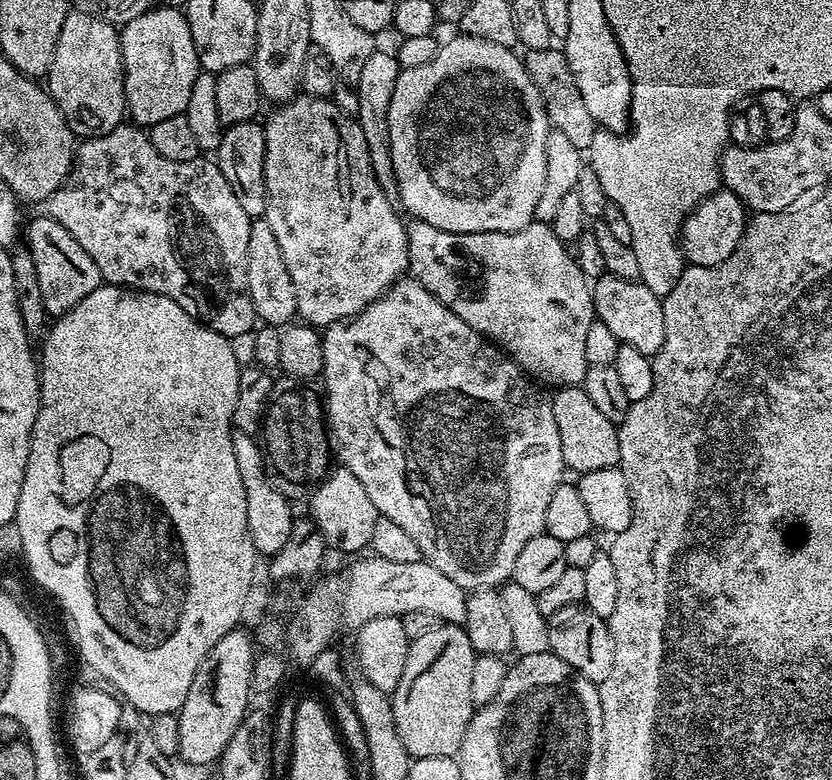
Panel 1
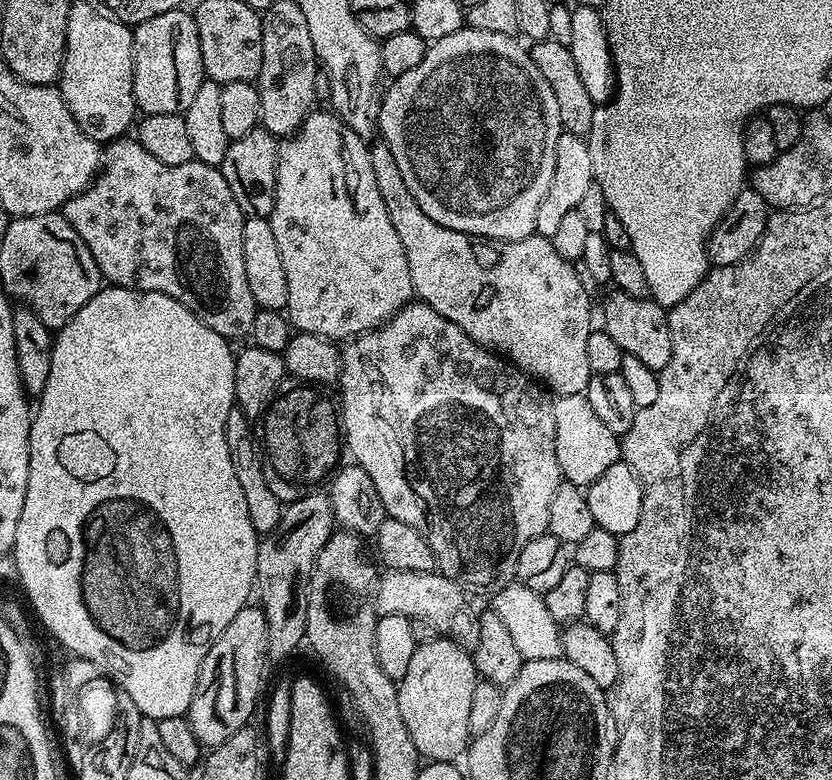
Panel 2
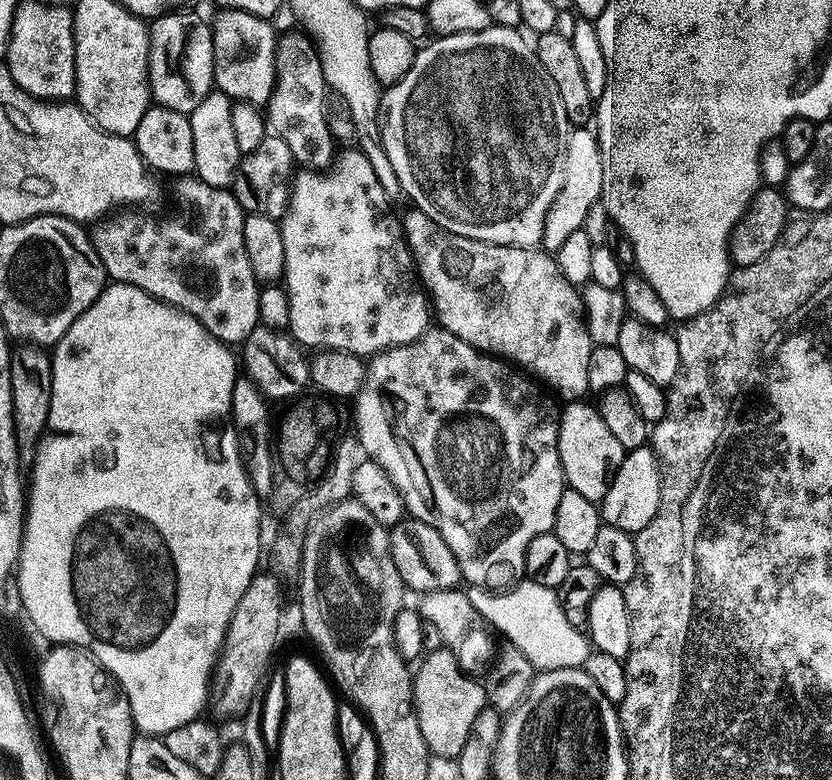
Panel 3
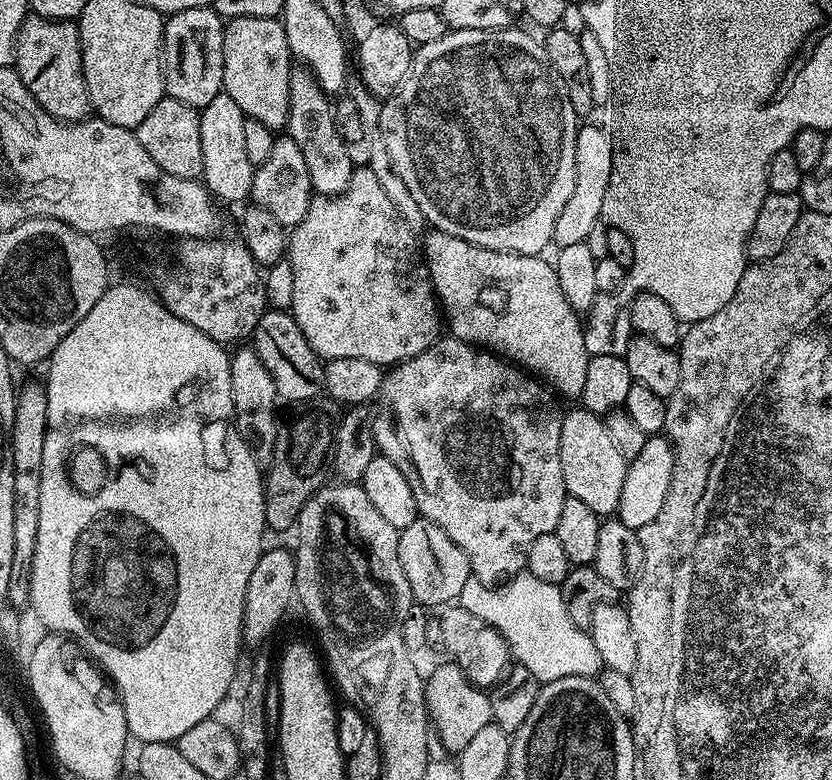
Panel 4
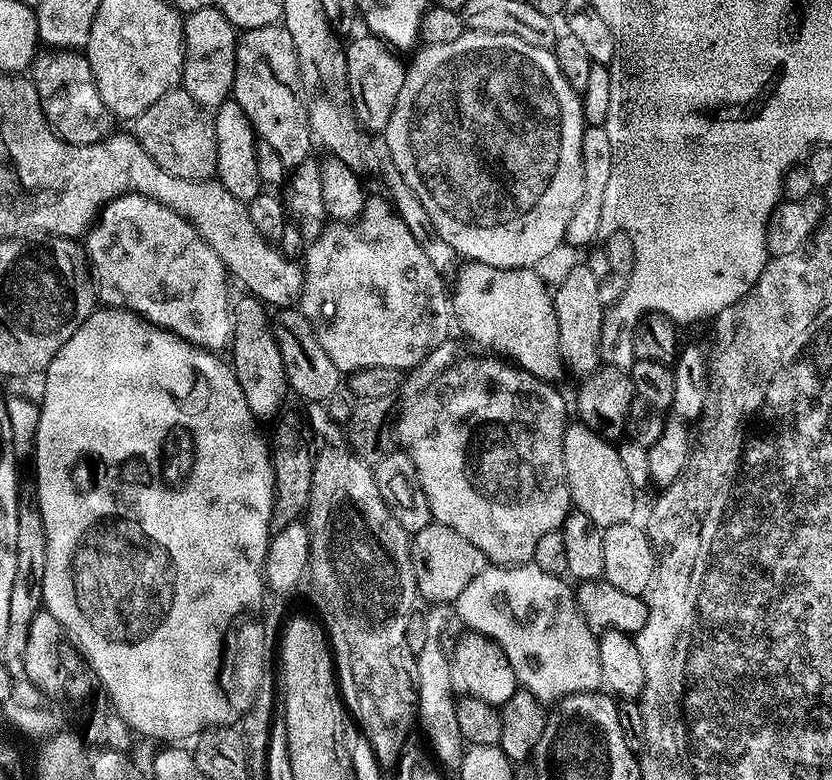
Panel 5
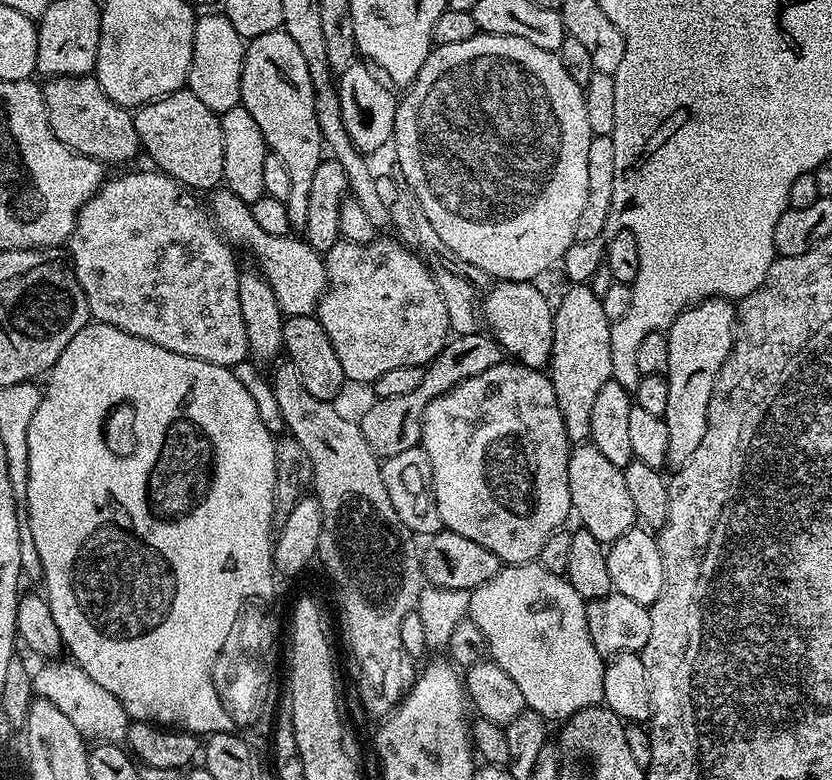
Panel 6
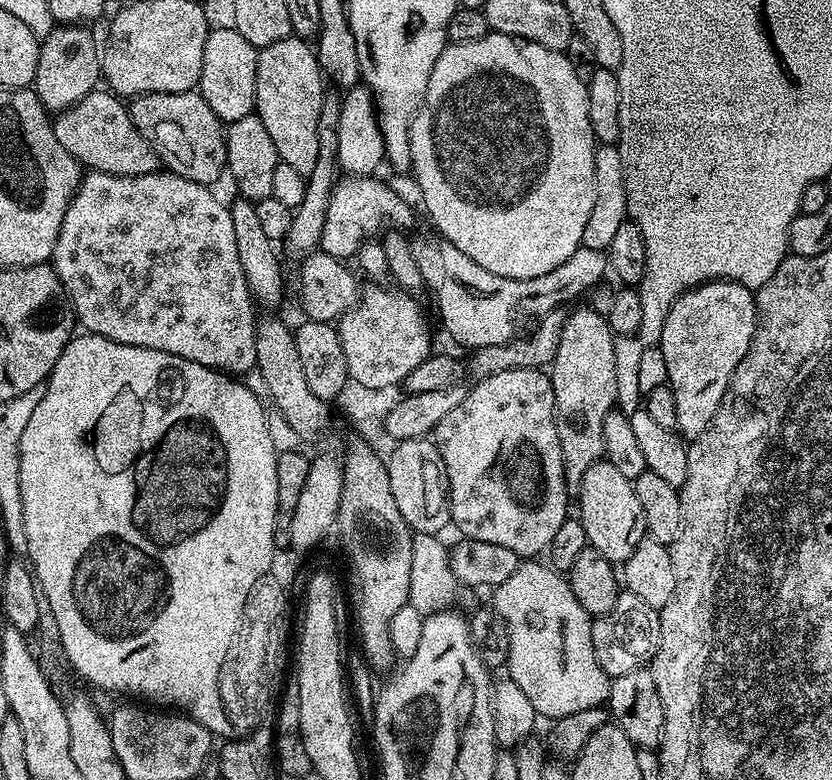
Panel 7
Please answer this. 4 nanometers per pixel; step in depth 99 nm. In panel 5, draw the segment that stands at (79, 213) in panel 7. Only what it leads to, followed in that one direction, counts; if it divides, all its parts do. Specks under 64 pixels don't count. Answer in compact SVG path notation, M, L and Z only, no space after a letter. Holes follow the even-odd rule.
M129 193L126 196L120 196L117 200L112 200L107 205L99 218L93 223L92 227L86 233L86 251L88 253L88 263L94 281L96 294L101 305L110 308L126 308L144 319L157 324L160 328L172 332L175 336L181 336L184 340L190 342L199 348L206 348L209 352L219 353L220 348L227 349L232 339L232 325L234 323L233 315L230 313L230 304L228 308L228 284L230 277L225 269L223 262L206 246L206 242L201 236L192 229L188 221L174 214L172 210L162 207L156 200L149 199L148 196L139 196L136 193Z

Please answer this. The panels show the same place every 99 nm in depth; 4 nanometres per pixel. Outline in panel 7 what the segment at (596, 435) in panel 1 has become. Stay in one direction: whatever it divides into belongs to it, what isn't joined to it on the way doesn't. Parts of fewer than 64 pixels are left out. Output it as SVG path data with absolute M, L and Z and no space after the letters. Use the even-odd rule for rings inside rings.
M602 458L597 464L590 466L590 470L586 470L578 486L578 492L580 492L578 519L582 522L582 530L586 530L589 545L592 549L598 550L598 554L602 554L613 566L623 565L624 561L630 558L630 554L634 554L634 550L646 539L642 502L638 502L635 483L626 479L607 458Z

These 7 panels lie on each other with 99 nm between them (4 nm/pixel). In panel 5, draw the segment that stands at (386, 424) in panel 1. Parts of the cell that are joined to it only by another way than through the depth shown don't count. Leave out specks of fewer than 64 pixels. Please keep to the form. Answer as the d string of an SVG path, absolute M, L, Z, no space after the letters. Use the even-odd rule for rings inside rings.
M476 354L480 356L468 356L457 359L444 372L439 372L426 386L426 390L419 393L413 404L404 408L404 413L399 413L394 424L395 443L407 454L410 462L414 464L414 470L418 474L420 491L426 494L426 502L432 511L433 521L442 526L450 526L450 530L458 530L466 542L474 542L478 550L482 550L485 561L496 566L515 566L531 561L534 554L534 546L538 546L539 540L564 527L564 519L567 518L573 507L572 495L566 482L566 466L562 458L562 438L564 430L570 423L570 408L564 405L564 396L559 392L555 383L539 380L532 372L521 368L503 358L497 358L492 354Z

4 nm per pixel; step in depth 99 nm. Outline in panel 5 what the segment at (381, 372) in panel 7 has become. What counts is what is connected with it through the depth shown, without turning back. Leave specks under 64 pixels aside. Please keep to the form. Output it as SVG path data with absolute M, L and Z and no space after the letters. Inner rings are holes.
M369 195L355 220L329 223L302 252L304 285L298 307L314 326L326 358L342 374L374 366L411 370L424 361L434 346L442 346L450 339L452 328L454 332L452 297L449 285L440 277L441 269L432 263L427 248L406 230L406 222L398 218L391 203L380 196Z

